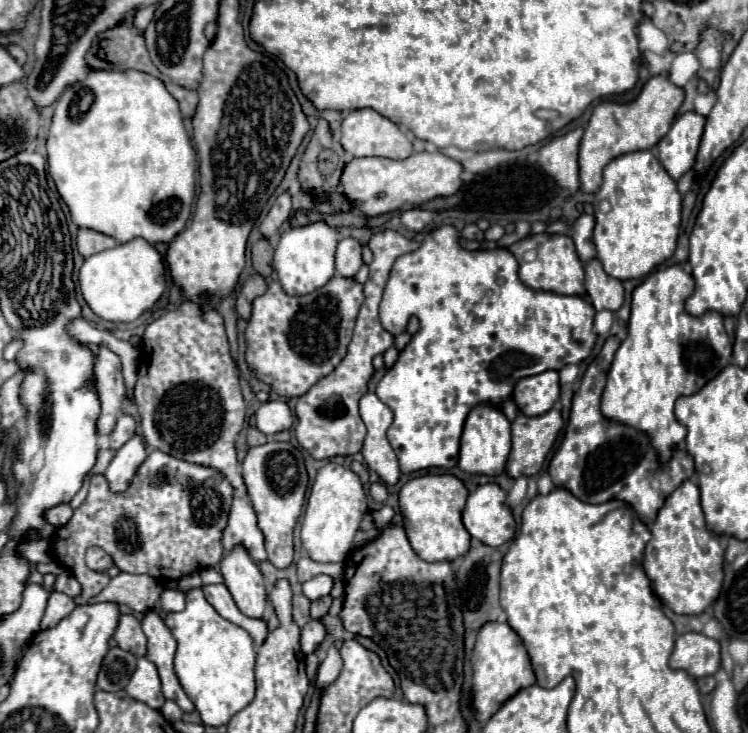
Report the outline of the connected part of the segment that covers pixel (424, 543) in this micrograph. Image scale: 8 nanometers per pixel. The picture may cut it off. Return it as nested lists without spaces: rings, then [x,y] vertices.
[[[422,475],[408,481],[400,489],[400,511],[404,517],[404,529],[410,533],[412,549],[424,561],[454,561],[470,549],[470,535],[462,525],[462,509],[466,505],[468,491],[454,475]]]

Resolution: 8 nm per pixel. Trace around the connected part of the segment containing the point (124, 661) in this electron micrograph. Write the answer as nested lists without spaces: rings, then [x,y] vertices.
[[[110,647],[110,651],[102,661],[96,687],[110,693],[122,691],[128,685],[134,669],[136,669],[136,657],[132,653],[120,647]]]

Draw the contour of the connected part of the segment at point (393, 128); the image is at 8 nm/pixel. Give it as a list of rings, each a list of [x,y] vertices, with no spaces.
[[[356,109],[344,117],[342,123],[342,147],[352,157],[388,157],[388,159],[406,159],[412,155],[412,141],[402,131],[400,125],[382,117],[374,109]]]

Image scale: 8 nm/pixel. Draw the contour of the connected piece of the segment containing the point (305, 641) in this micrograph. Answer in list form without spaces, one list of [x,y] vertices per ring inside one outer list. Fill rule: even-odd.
[[[310,621],[302,627],[302,637],[300,637],[300,647],[302,651],[308,655],[308,653],[314,653],[314,649],[324,641],[326,637],[326,627],[320,623],[320,621]]]

